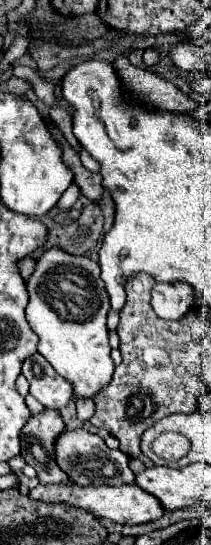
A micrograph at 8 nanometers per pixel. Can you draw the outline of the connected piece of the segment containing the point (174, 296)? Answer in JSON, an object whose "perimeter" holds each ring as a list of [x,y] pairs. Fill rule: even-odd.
{"perimeter":[[[156,283],[152,289],[152,309],[160,319],[178,321],[195,305],[194,289],[186,283]]]}

